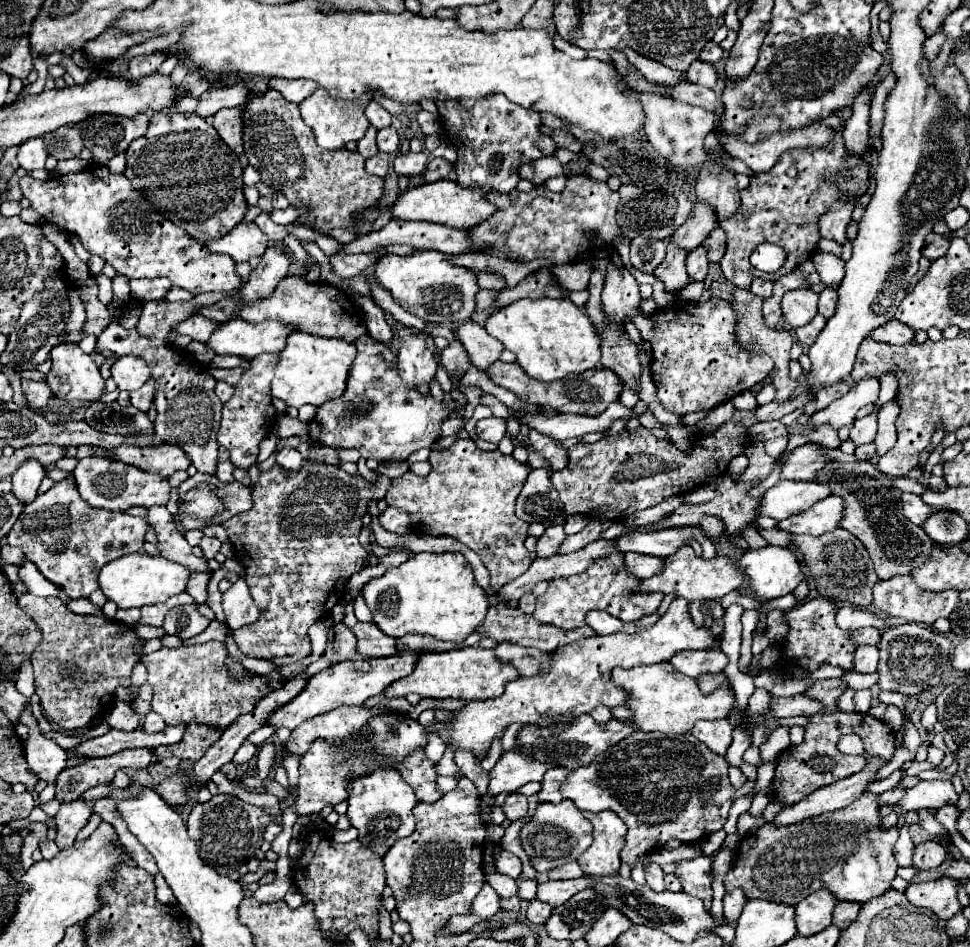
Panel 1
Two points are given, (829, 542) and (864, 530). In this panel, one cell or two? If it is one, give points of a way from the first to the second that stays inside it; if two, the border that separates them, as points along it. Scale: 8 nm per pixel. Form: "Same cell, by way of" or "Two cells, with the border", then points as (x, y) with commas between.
Two cells, with the border (840, 527), (847, 529), (863, 543), (863, 546), (868, 550), (874, 571), (879, 580)

